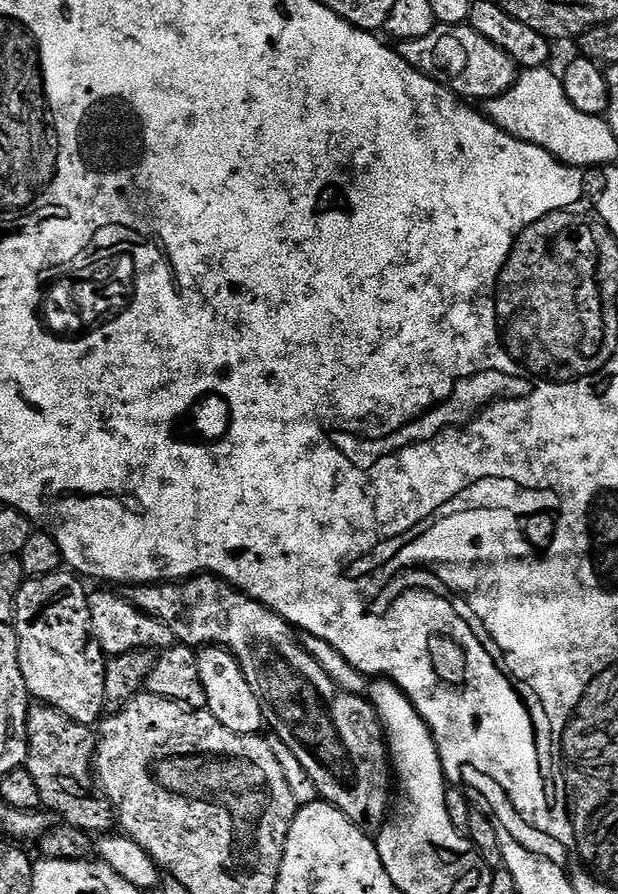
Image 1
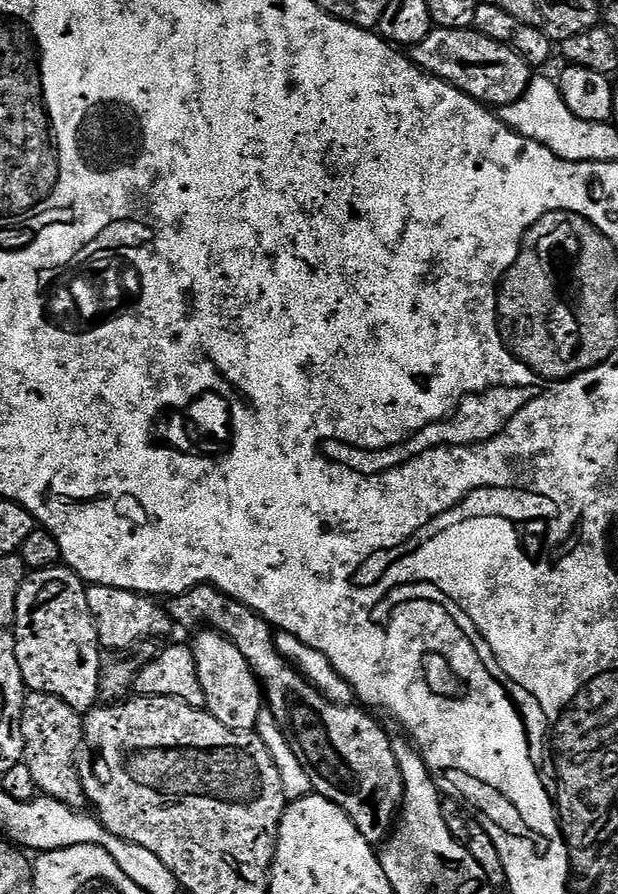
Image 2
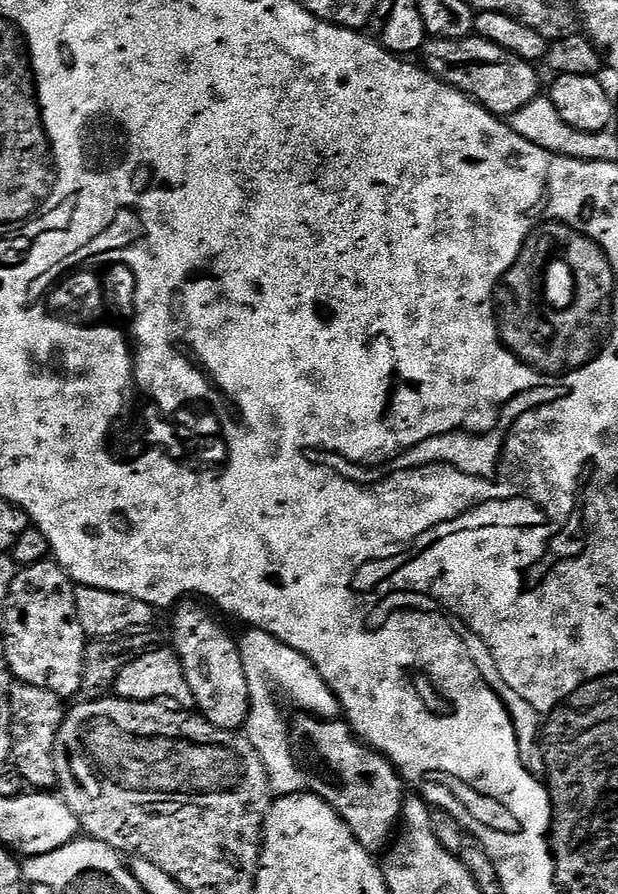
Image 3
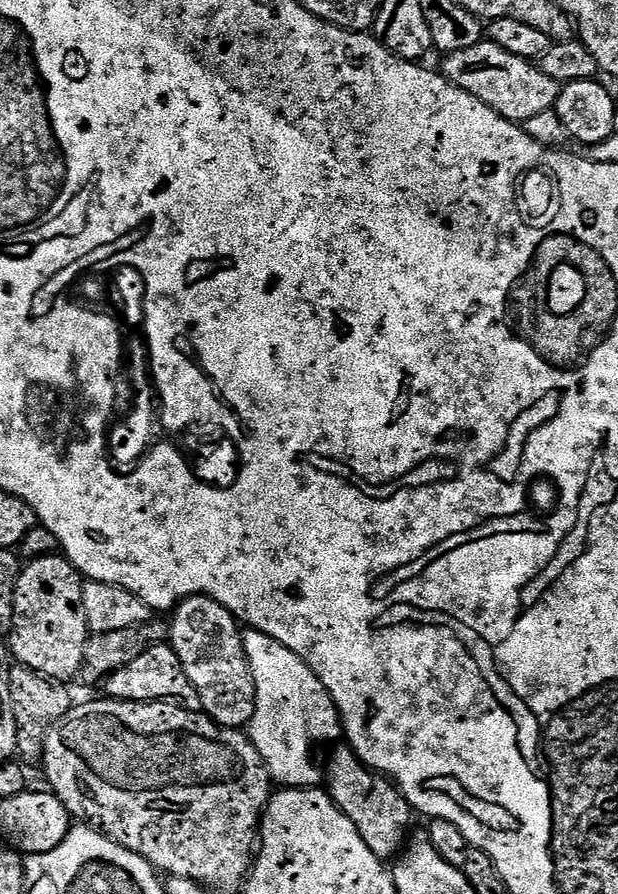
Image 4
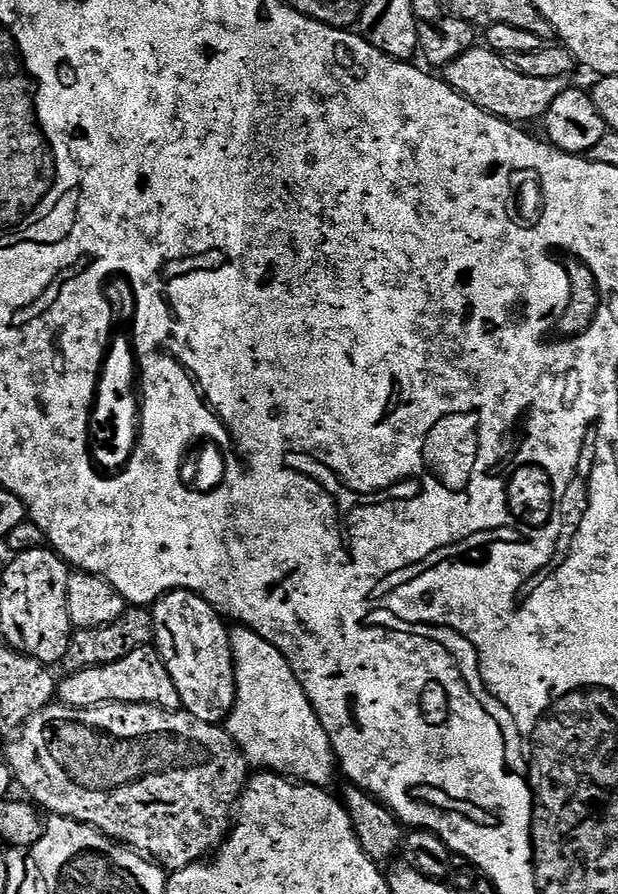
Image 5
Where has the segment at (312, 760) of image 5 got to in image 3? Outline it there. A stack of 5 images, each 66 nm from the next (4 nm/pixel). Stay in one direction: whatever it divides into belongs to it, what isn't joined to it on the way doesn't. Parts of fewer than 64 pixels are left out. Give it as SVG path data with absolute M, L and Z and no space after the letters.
M249 627L247 631L248 633L244 637L241 635L238 640L240 657L244 663L252 698L246 735L266 766L273 793L277 797L294 796L305 791L305 769L294 751L289 721L287 719L284 721L284 716L280 713L280 704L276 701L276 684L284 692L322 692L322 694L328 692L328 684L315 666L298 650L286 646L281 640L275 640L269 632L264 632L261 628Z

